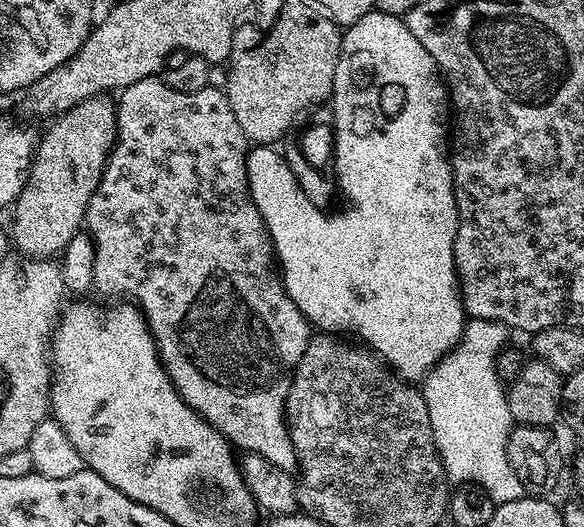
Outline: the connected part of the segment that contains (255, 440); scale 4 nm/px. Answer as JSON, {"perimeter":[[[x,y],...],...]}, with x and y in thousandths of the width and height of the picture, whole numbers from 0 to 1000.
{"perimeter":[[[271,142],[240,150],[207,171],[199,184],[202,264],[195,285],[188,288],[188,302],[182,309],[171,347],[151,385],[144,421],[146,433],[159,448],[164,476],[159,546],[175,556],[217,556],[223,562],[217,565],[233,573],[253,613],[257,634],[271,655],[277,694],[284,698],[300,742],[344,787],[348,799],[356,801],[394,837],[402,854],[443,860],[447,867],[459,871],[459,879],[473,879],[473,886],[509,892],[514,877],[497,831],[497,810],[490,803],[490,761],[503,719],[503,698],[514,689],[531,649],[534,619],[514,590],[514,583],[493,560],[490,543],[483,539],[483,528],[473,509],[469,469],[462,463],[462,442],[428,368],[421,330],[425,269],[418,241],[411,241],[404,218],[397,218],[397,203],[378,167],[308,173],[296,159],[276,154],[277,150]]]}

